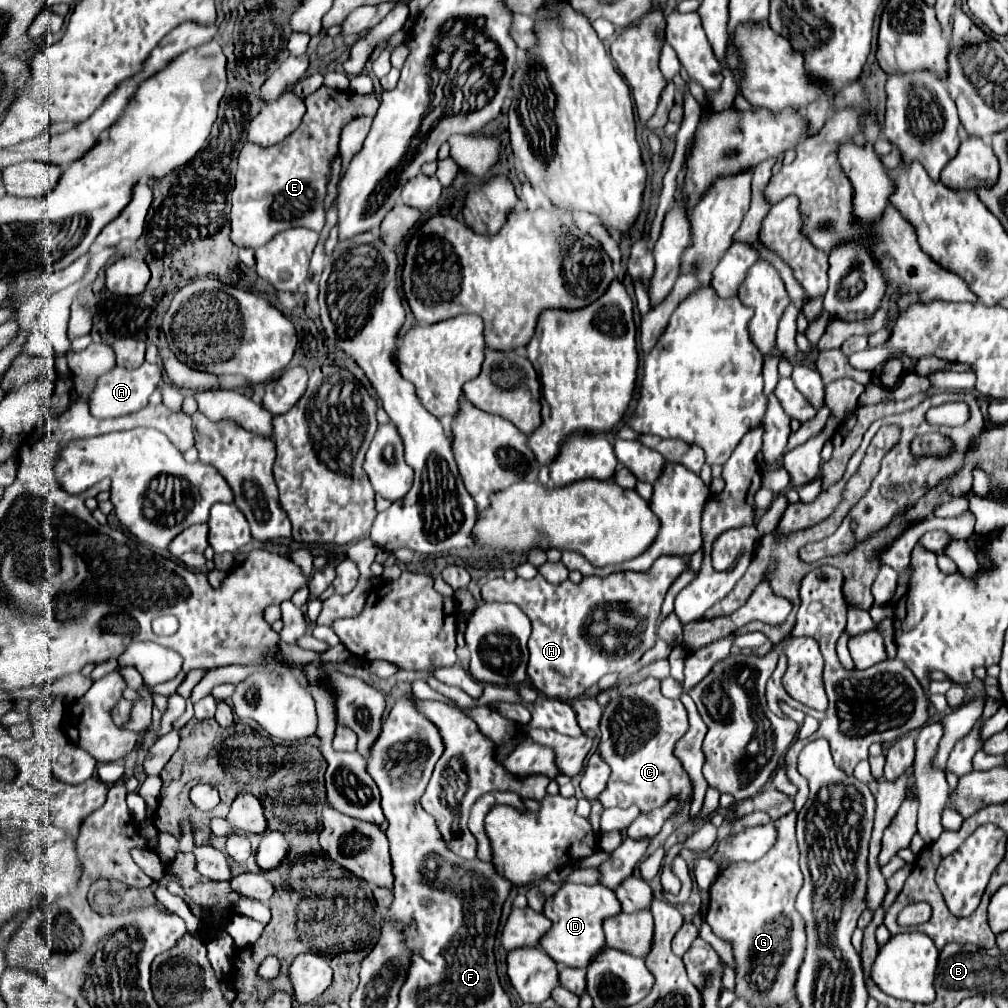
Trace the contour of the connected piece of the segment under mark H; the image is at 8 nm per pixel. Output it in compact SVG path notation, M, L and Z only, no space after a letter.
M662 555L654 561L654 565L646 571L620 571L610 577L584 577L580 585L564 581L560 585L550 585L542 575L536 575L530 581L516 579L506 583L504 579L490 579L482 587L484 601L500 601L500 603L514 603L518 605L528 619L532 621L532 635L528 641L528 679L532 681L534 689L538 689L546 697L572 701L580 697L588 687L596 685L602 675L606 673L622 673L624 669L636 665L646 649L650 649L656 641L656 619L660 613L660 605L668 587L688 571L688 555Z

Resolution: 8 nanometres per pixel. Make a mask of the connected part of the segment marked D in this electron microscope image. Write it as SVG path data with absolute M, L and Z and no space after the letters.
M566 883L562 891L556 891L544 907L544 915L552 921L552 929L542 935L542 941L538 943L540 949L544 949L558 965L566 967L586 967L588 961L604 949L604 931L602 921L610 915L616 915L620 911L620 903L614 895L614 891L602 887L602 885L576 885Z

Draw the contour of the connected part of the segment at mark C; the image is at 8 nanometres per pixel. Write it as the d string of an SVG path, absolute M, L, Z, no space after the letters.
M646 679L638 685L628 685L626 689L612 691L612 699L604 709L602 721L600 721L600 755L602 759L612 767L612 777L606 787L606 791L600 795L600 803L604 809L620 807L626 809L630 805L638 805L642 813L652 813L654 809L662 807L670 799L678 801L678 807L674 815L678 815L686 805L694 799L694 785L686 769L680 765L680 761L674 757L674 743L686 733L688 729L688 717L686 709L678 699L666 699L660 693L660 681L658 679Z

